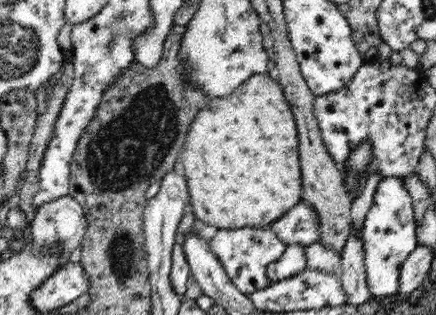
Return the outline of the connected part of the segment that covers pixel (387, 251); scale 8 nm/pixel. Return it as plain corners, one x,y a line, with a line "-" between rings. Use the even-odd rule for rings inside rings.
385,177
378,184
373,197
372,205
366,214
364,226
362,227
363,241
365,243
365,268
367,285
374,298
394,298
399,291
399,272
401,265
416,249
416,229
418,223
414,218
412,196
405,188
402,177

